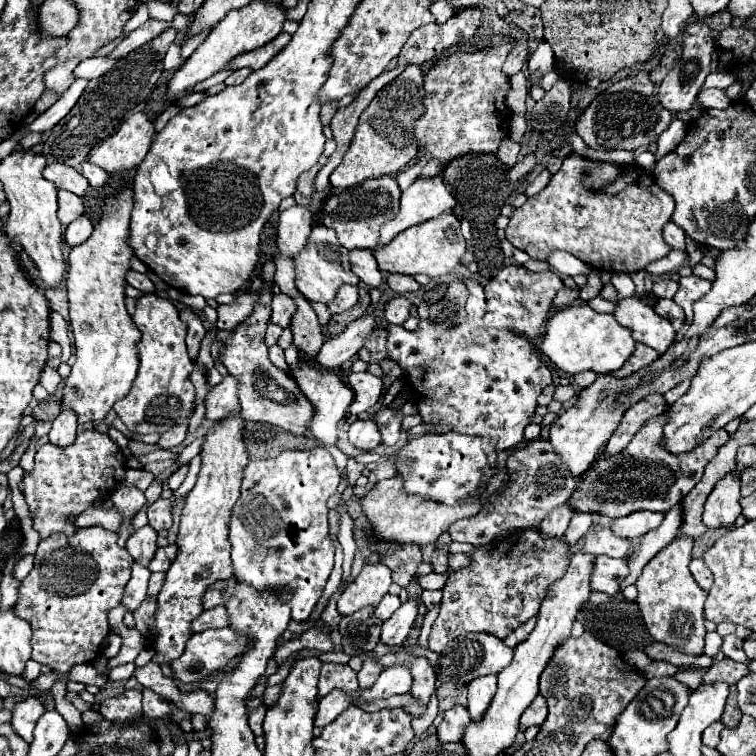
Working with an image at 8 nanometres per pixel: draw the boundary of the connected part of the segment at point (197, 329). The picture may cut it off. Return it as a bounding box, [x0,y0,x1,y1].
[180,311,206,359]

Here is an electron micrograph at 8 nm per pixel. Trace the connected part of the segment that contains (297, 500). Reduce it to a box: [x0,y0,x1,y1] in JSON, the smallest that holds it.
[230,447,340,621]

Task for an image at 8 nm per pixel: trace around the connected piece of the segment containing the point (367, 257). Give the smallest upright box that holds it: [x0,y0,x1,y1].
[350,249,382,287]

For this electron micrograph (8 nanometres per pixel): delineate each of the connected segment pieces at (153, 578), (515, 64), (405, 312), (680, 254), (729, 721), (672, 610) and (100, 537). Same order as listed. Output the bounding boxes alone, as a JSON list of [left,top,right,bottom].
[[148,573,166,597],[502,39,528,77],[384,297,410,325],[646,251,686,275],[722,685,742,727],[636,537,706,655],[14,527,134,733]]

